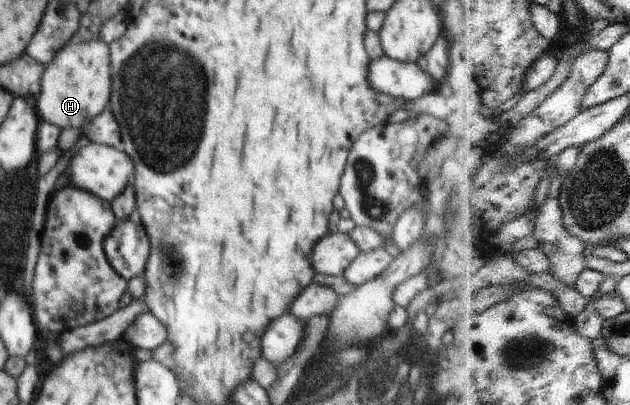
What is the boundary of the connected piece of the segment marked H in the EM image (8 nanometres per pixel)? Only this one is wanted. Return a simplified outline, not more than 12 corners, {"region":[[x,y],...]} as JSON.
{"region":[[68,42],[42,73],[39,118],[83,129],[108,108],[109,44]]}

